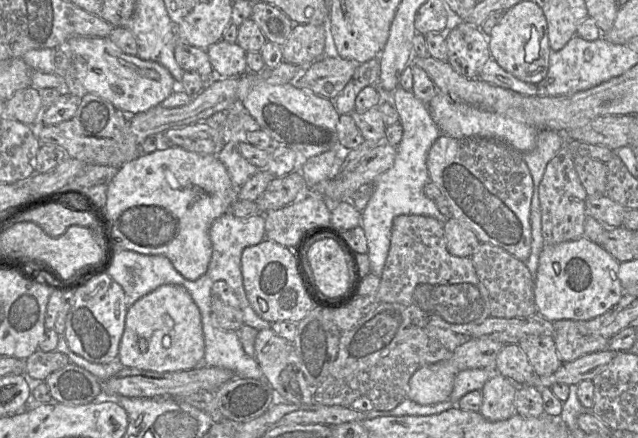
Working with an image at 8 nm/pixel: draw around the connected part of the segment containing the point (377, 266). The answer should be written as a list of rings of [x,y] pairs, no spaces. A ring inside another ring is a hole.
[[[398,86],[395,89],[395,109],[403,126],[403,136],[397,145],[394,164],[384,173],[377,176],[370,185],[373,187],[371,198],[361,213],[360,225],[365,233],[368,245],[370,273],[380,277],[388,256],[391,243],[393,219],[398,215],[424,215],[444,222],[444,216],[435,203],[424,193],[424,186],[431,181],[427,168],[427,155],[441,132],[437,128],[426,104],[417,98],[412,91]]]

